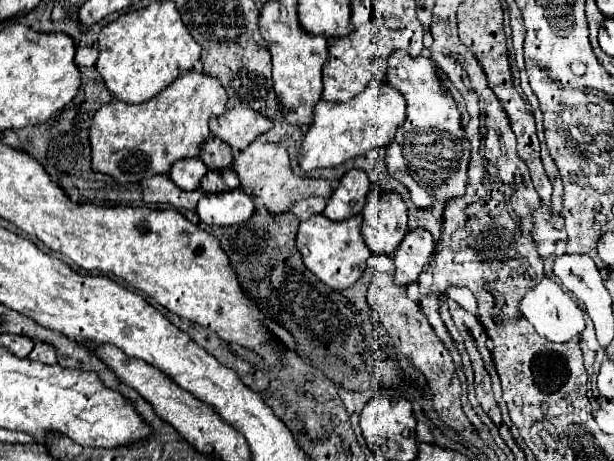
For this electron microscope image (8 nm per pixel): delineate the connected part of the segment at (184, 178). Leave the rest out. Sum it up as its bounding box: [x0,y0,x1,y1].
[169,157,207,191]

